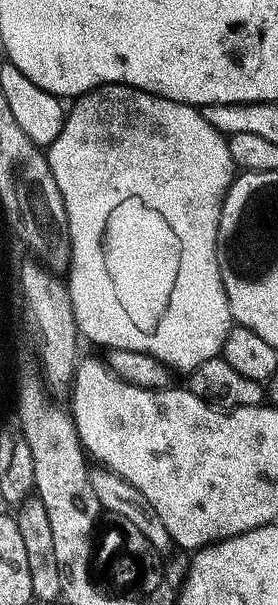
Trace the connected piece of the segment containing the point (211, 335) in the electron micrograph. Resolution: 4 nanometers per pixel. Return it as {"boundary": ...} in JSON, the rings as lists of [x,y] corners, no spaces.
{"boundary":[[[103,85],[100,89],[95,89],[93,93],[85,93],[83,97],[75,102],[76,105],[67,110],[64,126],[62,127],[62,135],[58,135],[58,139],[47,150],[48,162],[52,168],[54,179],[58,179],[58,187],[64,196],[64,206],[68,212],[68,238],[72,241],[72,264],[70,266],[70,278],[68,281],[68,294],[72,297],[72,306],[74,307],[74,315],[76,316],[76,328],[79,336],[84,337],[88,341],[93,341],[96,345],[105,345],[105,350],[121,349],[122,351],[142,351],[149,353],[158,358],[162,363],[166,363],[177,374],[191,374],[208,360],[219,358],[224,351],[224,344],[228,338],[228,332],[234,327],[232,312],[230,311],[230,303],[226,295],[226,287],[222,279],[222,271],[220,270],[220,256],[218,255],[218,231],[220,230],[220,216],[222,215],[222,207],[224,200],[230,190],[232,190],[232,182],[238,176],[238,170],[234,163],[234,155],[230,155],[230,147],[228,146],[229,138],[217,131],[214,127],[210,127],[210,123],[206,123],[203,112],[195,105],[183,105],[177,101],[171,101],[165,97],[155,97],[152,93],[147,93],[141,89],[131,89],[128,85]]]}

